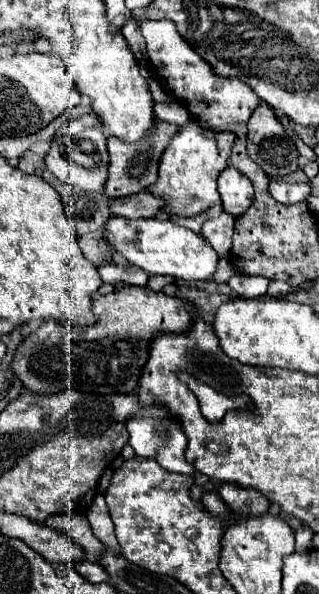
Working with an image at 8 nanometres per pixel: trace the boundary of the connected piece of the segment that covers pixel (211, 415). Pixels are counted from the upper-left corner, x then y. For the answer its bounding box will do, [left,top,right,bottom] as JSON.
[182,376,250,422]

